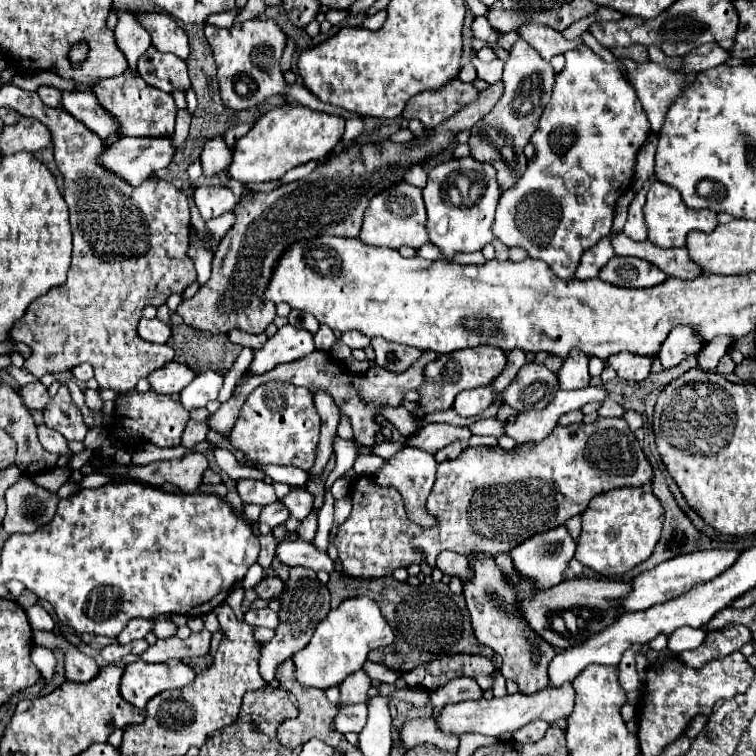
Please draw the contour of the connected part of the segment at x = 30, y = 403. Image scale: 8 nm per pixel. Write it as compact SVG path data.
M34 381L34 383L28 383L22 387L22 399L24 399L26 407L42 411L46 407L46 403L50 401L50 393L48 393L46 385L42 385L40 381Z

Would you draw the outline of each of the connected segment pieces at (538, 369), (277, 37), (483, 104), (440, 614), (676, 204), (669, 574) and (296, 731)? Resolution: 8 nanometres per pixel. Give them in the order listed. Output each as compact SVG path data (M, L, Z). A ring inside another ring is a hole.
M526 363L504 389L502 401L516 411L544 409L558 391L556 375L538 363Z
M250 19L250 21L244 21L242 25L232 25L230 29L206 25L204 33L206 33L206 39L212 47L214 59L216 59L220 97L228 107L242 111L242 109L248 109L248 107L262 103L264 99L268 99L272 95L286 93L290 99L294 99L294 101L298 101L314 111L324 111L330 115L338 115L342 119L352 117L352 113L342 109L342 107L320 103L320 99L316 99L316 95L306 91L302 85L288 87L284 83L284 77L280 71L280 57L282 57L282 51L286 47L286 33L278 27L278 23L274 19L266 19L266 21Z
M496 83L496 85L490 85L486 91L480 91L478 103L470 103L470 107L464 107L458 115L454 115L454 119L450 119L450 123L442 123L442 127L436 127L434 137L430 137L428 141L416 141L416 143L382 141L382 143L352 145L352 147L346 147L344 151L336 153L332 159L324 161L322 167L318 167L316 171L312 171L304 179L282 185L280 189L270 191L270 193L254 193L254 199L250 199L250 203L240 203L234 209L236 225L218 243L218 249L216 249L214 261L212 261L212 277L208 279L208 283L204 287L200 287L200 291L192 299L182 301L176 309L176 313L182 315L186 325L190 325L194 329L210 331L210 333L230 333L232 329L240 329L246 333L264 333L264 329L276 317L276 305L270 301L264 301L262 295L264 295L266 283L270 281L270 271L272 271L278 255L290 243L294 243L298 239L314 237L316 231L318 231L318 235L358 237L358 231L362 225L362 215L364 215L372 195L376 195L378 191L382 191L388 185L394 185L396 181L402 181L402 175L410 163L420 163L428 155L438 155L442 149L446 149L454 141L454 133L458 133L462 129L472 129L472 125L496 105L496 101L502 95L502 89L504 89L502 83Z
M334 571L330 575L330 593L332 593L332 607L336 609L338 603L350 597L370 597L382 607L382 615L386 617L388 625L392 627L396 639L392 645L388 645L388 655L378 653L378 659L370 659L372 663L380 663L388 669L406 673L418 665L424 665L432 659L438 659L442 655L454 655L454 653L474 653L484 655L494 661L496 667L502 665L502 659L490 651L490 647L478 643L472 627L470 627L470 613L466 609L466 601L462 595L454 595L446 583L432 583L428 591L414 595L412 585L400 583L394 577L382 577L382 579L350 579L348 575L342 575L340 571Z
M654 181L652 187L648 189L646 195L646 205L644 205L644 221L648 229L648 239L658 245L658 247L684 247L686 235L690 231L712 231L716 223L716 213L714 211L690 211L686 203L682 203L682 195L674 191L674 187L666 187L664 183Z
M712 549L712 551L698 551L698 553L686 553L678 555L674 559L662 561L656 565L652 571L644 571L638 577L632 579L632 591L620 599L620 611L630 613L630 611L646 611L656 603L666 603L686 591L690 591L698 583L706 583L720 573L724 573L740 555L740 551L724 551L724 549Z
M286 659L286 661L278 667L276 679L278 679L278 683L280 683L286 691L294 693L296 703L298 703L298 711L300 711L296 719L284 721L284 723L278 727L278 739L280 739L280 743L282 743L282 745L288 745L288 747L296 747L296 745L304 745L304 743L306 743L308 739L312 739L312 737L318 737L318 739L322 739L324 743L328 743L328 745L332 745L332 747L338 747L338 751L344 753L344 749L346 749L346 745L348 745L346 739L344 739L340 733L332 731L332 727L330 727L330 719L334 717L334 711L336 711L338 707L328 703L324 691L310 689L310 687L302 687L300 683L296 683L296 679L294 679L294 663L290 663L290 659Z

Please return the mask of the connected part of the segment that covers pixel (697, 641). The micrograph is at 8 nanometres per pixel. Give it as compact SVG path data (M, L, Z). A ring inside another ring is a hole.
M680 627L678 631L674 631L668 639L668 647L670 651L678 651L678 655L682 651L688 651L688 649L696 649L702 645L704 641L704 631L702 629L696 629L696 627Z

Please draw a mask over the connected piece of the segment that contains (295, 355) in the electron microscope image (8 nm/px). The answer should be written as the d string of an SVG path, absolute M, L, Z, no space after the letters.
M284 325L282 329L278 329L274 337L268 339L268 343L262 349L254 351L254 361L250 363L248 371L264 373L280 363L290 363L304 355L310 355L312 351L316 351L316 345L314 335L310 331Z

